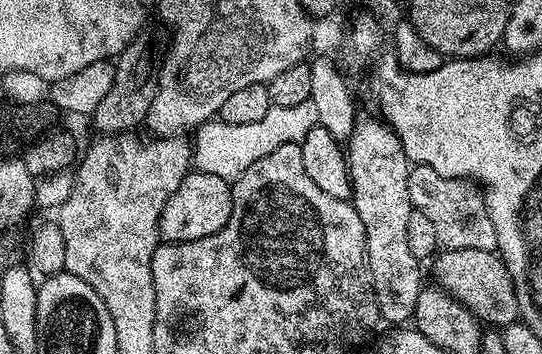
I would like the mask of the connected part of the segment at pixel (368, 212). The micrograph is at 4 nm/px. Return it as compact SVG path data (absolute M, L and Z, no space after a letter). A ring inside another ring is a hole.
M359 116L354 123L354 130L345 144L346 165L350 169L350 195L356 215L360 215L360 223L364 223L366 236L366 267L370 271L370 282L374 284L374 294L378 304L378 316L390 327L402 327L413 318L416 311L416 295L424 288L420 259L412 255L408 247L408 215L412 208L408 195L408 175L412 162L406 158L400 139L389 125L377 116Z

